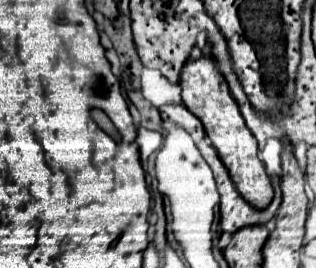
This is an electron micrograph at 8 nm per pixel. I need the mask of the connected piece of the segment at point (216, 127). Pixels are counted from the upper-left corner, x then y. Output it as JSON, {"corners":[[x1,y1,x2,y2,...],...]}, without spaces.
{"corners":[[201,54,199,58,189,58,181,70,181,88,183,88,183,104,203,122,205,134,211,138,213,148,217,150,219,158,227,166,237,190,241,196,245,196,251,206,265,208,273,198,271,178,259,160,259,146,249,128,245,126,245,120,241,118,239,106,235,98,231,96,229,84,225,82,223,74,217,68,217,60,213,54]]}

